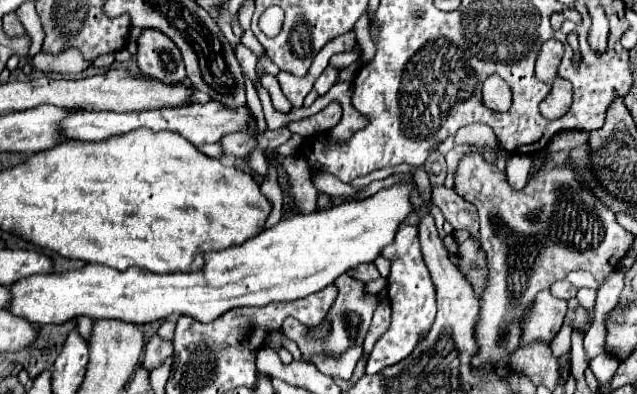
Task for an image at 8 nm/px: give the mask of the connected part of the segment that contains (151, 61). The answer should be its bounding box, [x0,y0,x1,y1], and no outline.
[137,31,187,85]

